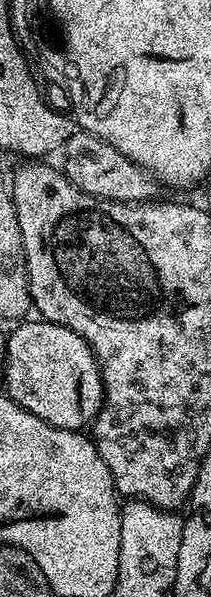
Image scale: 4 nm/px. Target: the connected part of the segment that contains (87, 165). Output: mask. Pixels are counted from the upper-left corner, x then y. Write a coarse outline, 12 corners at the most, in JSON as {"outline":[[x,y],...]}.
{"outline":[[73,132],[62,173],[82,192],[143,204],[158,183],[118,148]]}

